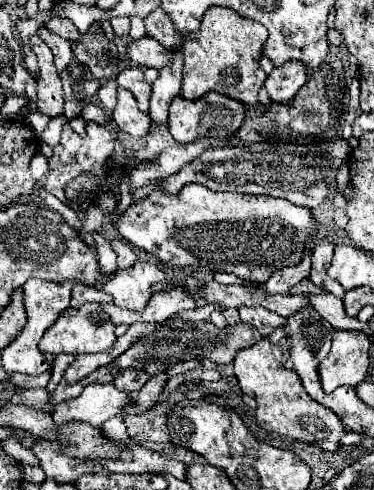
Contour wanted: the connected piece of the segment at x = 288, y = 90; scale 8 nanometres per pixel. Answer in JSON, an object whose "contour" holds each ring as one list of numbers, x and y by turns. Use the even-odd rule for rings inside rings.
{"contour":[[292,60,292,62,284,64,284,66,274,68,268,74,264,88,266,88,268,96,272,98,272,102,284,104,284,102,290,102,296,96,296,92,306,82,308,82,306,66,300,64,300,62,296,62,296,60]]}

